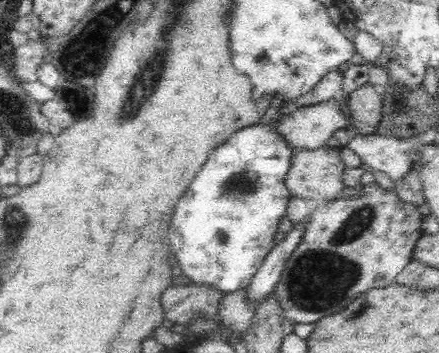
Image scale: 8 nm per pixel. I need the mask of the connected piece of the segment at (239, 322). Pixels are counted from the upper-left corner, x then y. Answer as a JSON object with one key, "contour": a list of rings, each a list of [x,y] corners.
{"contour":[[[245,289],[225,293],[221,302],[220,323],[234,334],[241,335],[250,328],[255,310],[246,301]]]}

